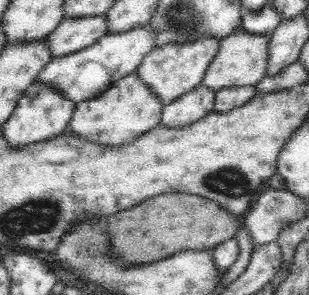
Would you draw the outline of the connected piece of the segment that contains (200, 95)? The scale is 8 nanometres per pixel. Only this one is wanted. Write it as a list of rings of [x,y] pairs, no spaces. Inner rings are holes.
[[[203,83],[193,92],[183,95],[164,109],[163,126],[167,128],[187,128],[190,124],[205,119],[216,110],[218,92]]]

